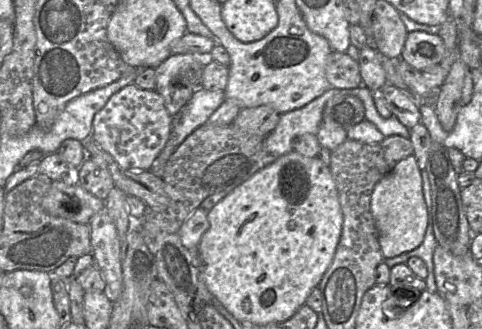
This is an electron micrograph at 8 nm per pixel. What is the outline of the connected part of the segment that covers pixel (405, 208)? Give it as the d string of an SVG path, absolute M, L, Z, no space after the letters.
M414 155L399 161L374 187L371 212L384 258L393 258L419 247L424 240L428 219L421 170Z

